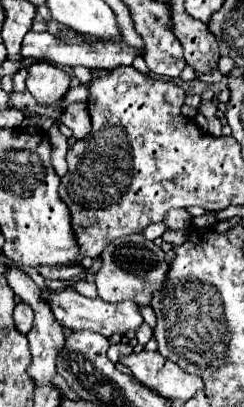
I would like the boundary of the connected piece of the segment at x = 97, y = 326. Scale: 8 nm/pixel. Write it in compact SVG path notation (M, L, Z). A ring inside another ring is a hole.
M60 290L60 292L52 292L48 298L46 296L42 296L42 298L50 304L58 322L62 322L64 328L70 328L70 330L76 330L76 332L92 330L92 332L98 332L106 338L110 338L112 334L124 336L130 330L138 330L144 322L138 304L134 304L130 300L120 302L120 304L106 304L100 298L86 298L86 296L78 294L76 290Z

